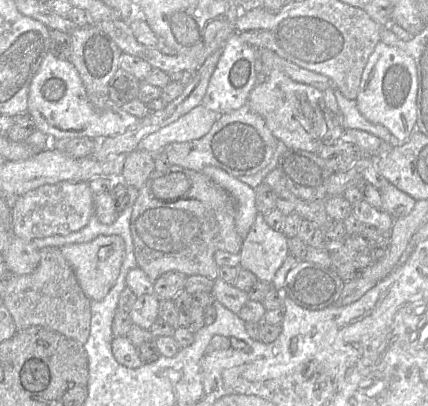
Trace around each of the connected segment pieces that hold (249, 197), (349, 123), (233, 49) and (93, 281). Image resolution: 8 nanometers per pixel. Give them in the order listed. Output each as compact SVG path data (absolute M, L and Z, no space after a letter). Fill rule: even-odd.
M215 166L204 167L202 173L232 196L236 206L236 231L244 239L249 233L258 214L255 189L241 182L237 177Z
M338 89L334 91L339 108L339 124L346 129L360 129L373 134L391 146L397 146L395 137L383 125L368 121L359 111L356 100L346 98Z
M233 32L222 47L220 60L211 76L201 105L224 114L248 104L249 95L256 85L256 60L257 50L243 41L237 33Z
M118 235L98 236L87 243L70 244L60 248L71 265L78 283L91 301L103 300L114 286L124 260L125 243Z

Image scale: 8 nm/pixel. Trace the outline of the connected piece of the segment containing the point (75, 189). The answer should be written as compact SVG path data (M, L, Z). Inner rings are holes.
M61 181L45 184L11 202L11 233L13 236L33 241L55 235L68 235L84 228L94 214L94 197L88 182Z

